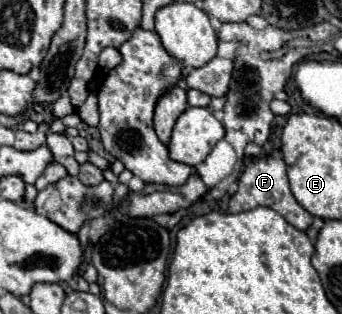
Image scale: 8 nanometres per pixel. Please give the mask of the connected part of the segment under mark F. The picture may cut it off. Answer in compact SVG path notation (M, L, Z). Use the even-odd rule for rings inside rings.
M272 156L248 160L246 168L238 180L238 192L230 198L230 212L234 212L234 214L244 212L244 210L252 210L256 206L268 206L268 208L276 210L298 230L306 230L312 224L312 216L296 202L296 198L290 192L284 160L276 160Z

